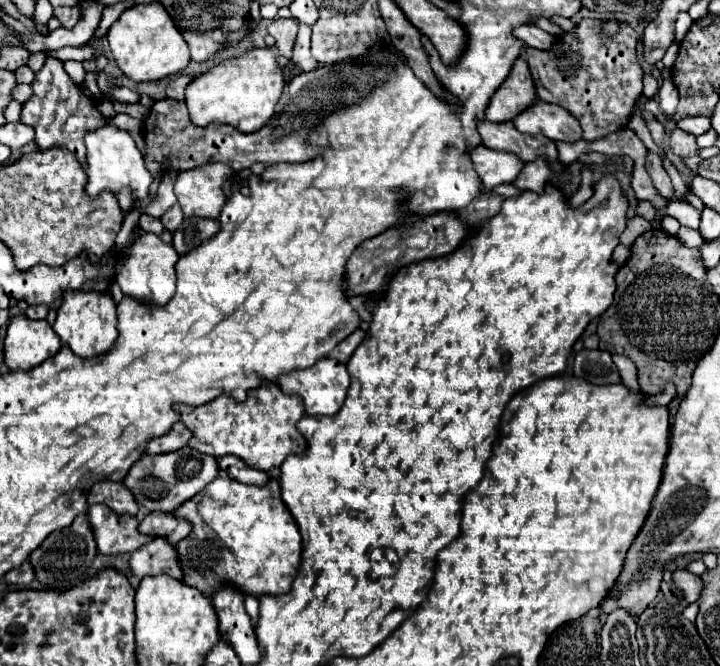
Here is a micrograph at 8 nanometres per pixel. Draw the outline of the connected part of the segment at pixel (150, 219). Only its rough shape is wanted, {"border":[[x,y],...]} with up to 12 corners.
{"border":[[140,216],[140,228],[144,232],[162,234],[164,226],[160,218]]}

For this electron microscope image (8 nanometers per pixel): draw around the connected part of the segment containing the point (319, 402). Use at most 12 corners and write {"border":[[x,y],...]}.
{"border":[[322,358],[302,372],[278,376],[298,394],[306,414],[332,416],[344,404],[350,376]]}

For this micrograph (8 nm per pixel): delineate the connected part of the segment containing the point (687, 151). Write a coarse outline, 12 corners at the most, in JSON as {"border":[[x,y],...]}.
{"border":[[680,128],[670,134],[670,150],[680,158],[696,156],[696,138]]}

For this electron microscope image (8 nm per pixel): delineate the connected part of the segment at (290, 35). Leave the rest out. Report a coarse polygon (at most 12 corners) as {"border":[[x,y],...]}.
{"border":[[272,20],[268,34],[274,36],[278,54],[292,56],[298,34],[296,20]]}

